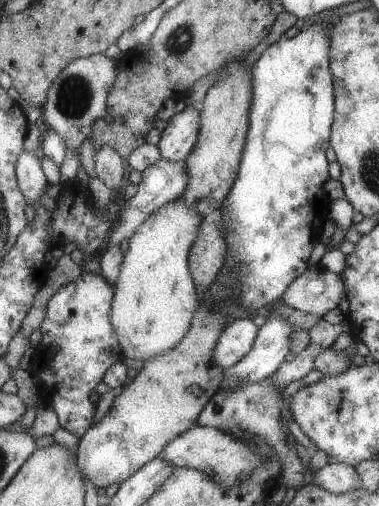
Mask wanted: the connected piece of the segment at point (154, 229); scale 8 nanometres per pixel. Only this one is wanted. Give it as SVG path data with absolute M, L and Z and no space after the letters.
M179 199L165 204L153 216L147 218L137 228L137 234L130 239L119 280L114 286L114 304L112 305L112 322L118 333L124 356L143 362L161 356L179 346L183 338L191 331L194 318L198 314L201 304L194 277L190 270L190 253L195 240L199 237L199 228L204 218L191 208L187 202Z

